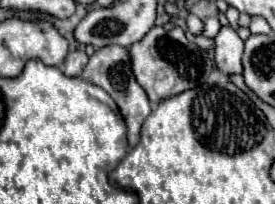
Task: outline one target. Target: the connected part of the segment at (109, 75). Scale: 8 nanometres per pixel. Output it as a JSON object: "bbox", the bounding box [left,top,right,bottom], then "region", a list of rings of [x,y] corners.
{"bbox":[82,44,150,148],"region":[[[108,44],[108,46],[98,48],[90,56],[90,62],[86,64],[86,68],[82,72],[82,78],[100,86],[102,90],[106,90],[112,96],[112,100],[118,104],[118,110],[124,116],[124,122],[128,126],[128,144],[130,144],[130,148],[134,148],[140,138],[140,126],[146,120],[146,116],[150,114],[150,100],[148,100],[146,92],[142,90],[142,86],[134,78],[134,72],[130,68],[128,48],[122,48],[118,44]]]}

